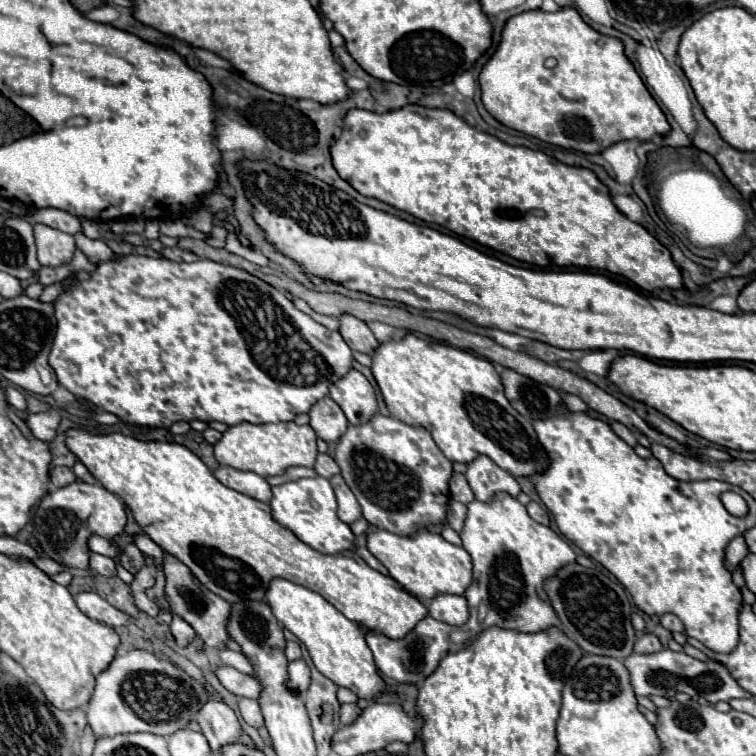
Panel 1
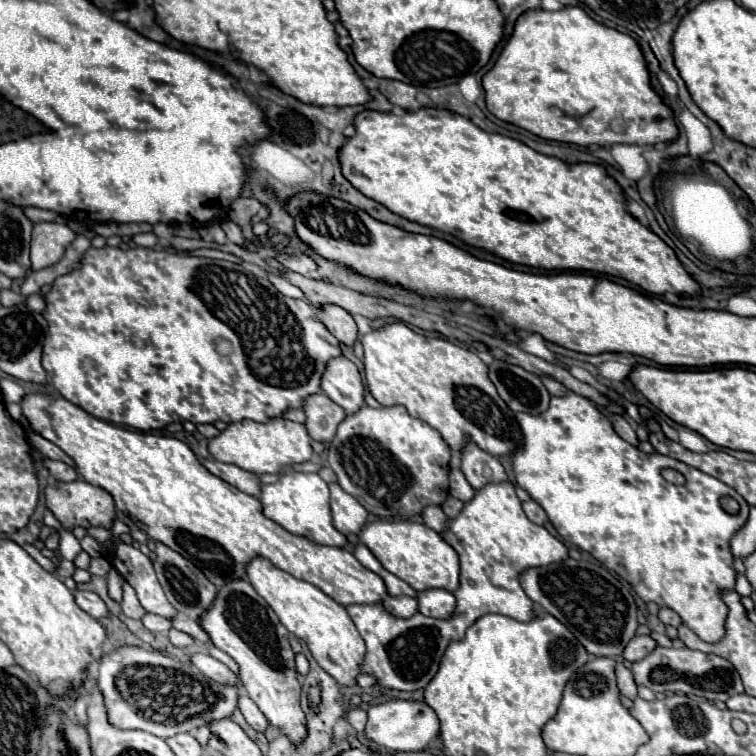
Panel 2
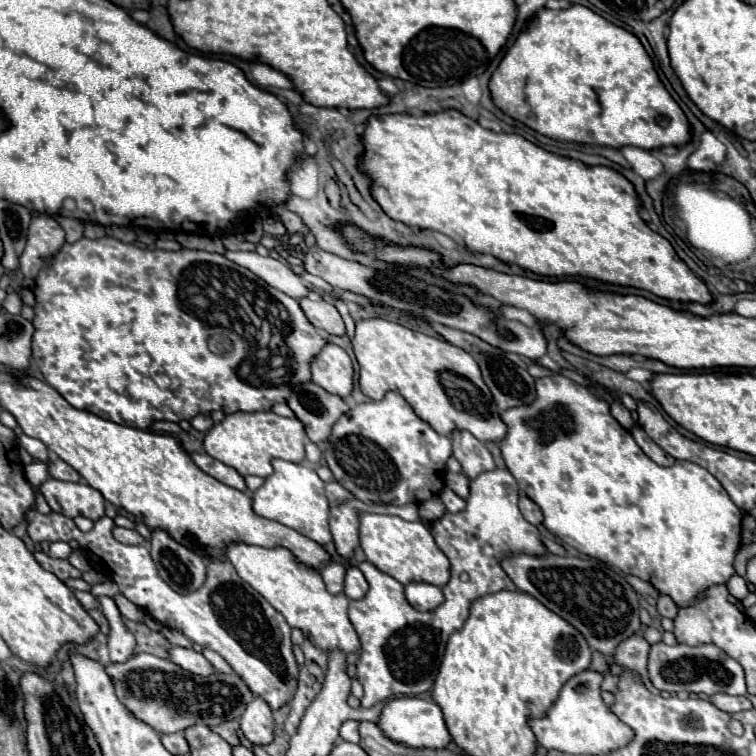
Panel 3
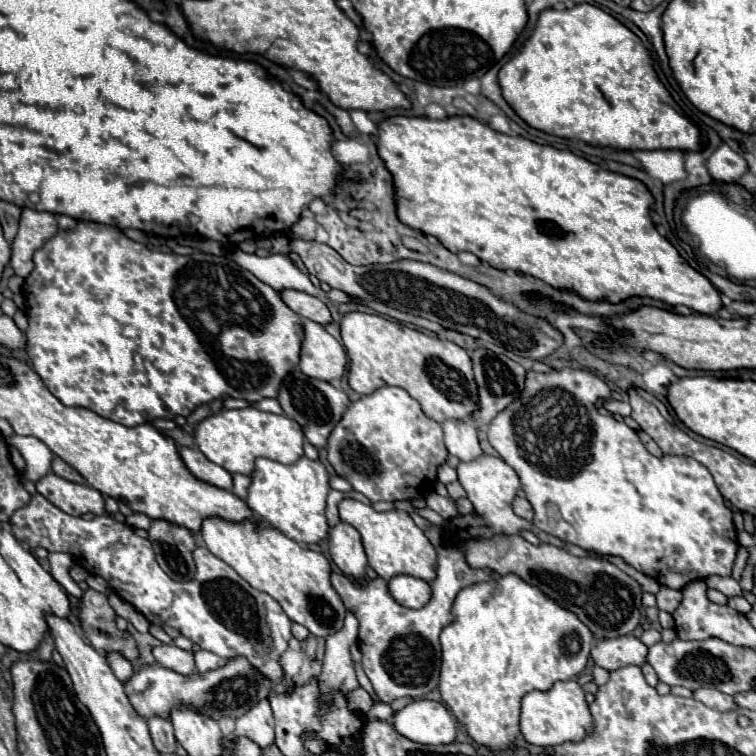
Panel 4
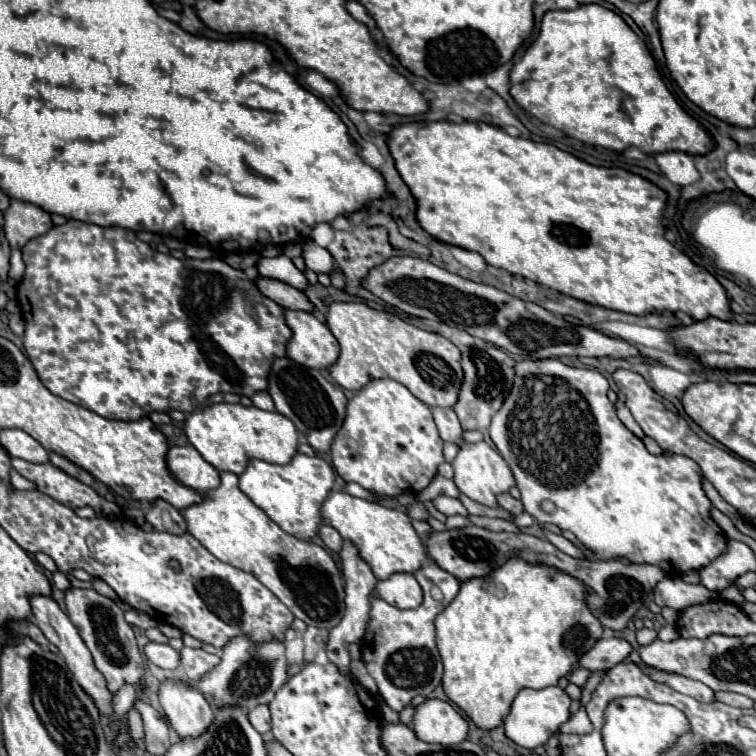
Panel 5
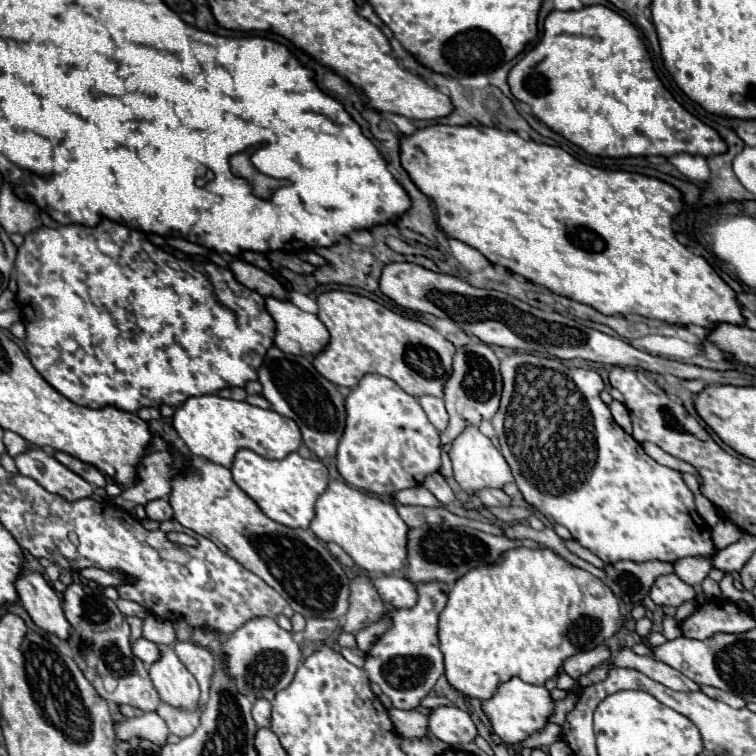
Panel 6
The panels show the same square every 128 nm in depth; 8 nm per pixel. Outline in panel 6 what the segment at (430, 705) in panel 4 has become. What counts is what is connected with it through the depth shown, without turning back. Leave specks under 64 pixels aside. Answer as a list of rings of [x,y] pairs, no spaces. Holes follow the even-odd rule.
[[[442,706],[436,708],[430,716],[430,732],[438,740],[446,744],[462,744],[462,742],[474,742],[478,736],[478,730],[470,718],[468,712],[454,708],[454,706]]]

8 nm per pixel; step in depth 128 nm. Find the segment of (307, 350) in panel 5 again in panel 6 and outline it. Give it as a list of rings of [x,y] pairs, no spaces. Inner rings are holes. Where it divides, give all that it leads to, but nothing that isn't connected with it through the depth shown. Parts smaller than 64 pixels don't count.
[[[266,298],[266,310],[276,322],[274,344],[288,354],[314,356],[328,344],[328,330],[314,314],[302,312],[288,300]]]

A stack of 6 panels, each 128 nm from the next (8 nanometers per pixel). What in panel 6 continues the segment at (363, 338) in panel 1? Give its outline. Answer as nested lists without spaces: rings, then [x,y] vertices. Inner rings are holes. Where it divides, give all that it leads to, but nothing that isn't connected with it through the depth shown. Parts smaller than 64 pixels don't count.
[[[234,258],[230,260],[228,264],[230,272],[234,274],[234,278],[244,284],[246,288],[258,292],[260,296],[272,296],[272,298],[280,298],[280,300],[286,300],[288,298],[288,292],[286,288],[280,284],[280,280],[276,280],[274,276],[270,276],[268,272],[256,268],[254,264],[250,262],[244,262],[240,258]]]

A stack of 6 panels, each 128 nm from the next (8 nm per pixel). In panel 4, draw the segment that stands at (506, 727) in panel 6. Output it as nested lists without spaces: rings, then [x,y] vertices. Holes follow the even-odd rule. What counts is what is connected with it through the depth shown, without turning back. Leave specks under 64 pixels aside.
[[[556,682],[548,692],[536,690],[522,698],[520,734],[528,744],[556,746],[568,740],[582,740],[588,732],[592,732],[592,720],[588,716],[588,704],[584,702],[584,690],[578,682]]]

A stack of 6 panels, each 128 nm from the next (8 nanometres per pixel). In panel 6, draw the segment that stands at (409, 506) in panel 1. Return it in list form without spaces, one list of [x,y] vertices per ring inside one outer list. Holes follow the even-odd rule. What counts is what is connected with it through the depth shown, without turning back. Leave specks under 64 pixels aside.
[[[366,374],[362,380],[350,390],[346,396],[346,430],[338,446],[338,472],[342,478],[360,490],[378,494],[378,496],[392,496],[398,490],[412,488],[424,482],[428,474],[438,472],[440,468],[440,438],[438,430],[432,428],[430,420],[424,416],[418,400],[406,394],[396,382],[384,378],[380,374]]]

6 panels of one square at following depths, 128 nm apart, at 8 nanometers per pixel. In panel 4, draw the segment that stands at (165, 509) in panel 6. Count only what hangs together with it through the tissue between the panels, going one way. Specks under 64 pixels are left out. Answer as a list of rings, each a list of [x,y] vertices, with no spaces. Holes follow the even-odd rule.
[[[152,520],[148,540],[156,552],[160,568],[178,582],[188,582],[196,574],[192,548],[196,548],[194,534],[168,520]]]

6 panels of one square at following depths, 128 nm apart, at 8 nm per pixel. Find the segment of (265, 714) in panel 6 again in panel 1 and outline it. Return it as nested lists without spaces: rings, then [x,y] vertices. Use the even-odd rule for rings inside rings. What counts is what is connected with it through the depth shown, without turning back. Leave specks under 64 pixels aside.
[[[242,698],[242,700],[240,700],[240,714],[242,714],[242,718],[244,718],[250,726],[260,728],[260,726],[264,724],[260,706],[258,706],[258,702],[252,700],[252,698]]]

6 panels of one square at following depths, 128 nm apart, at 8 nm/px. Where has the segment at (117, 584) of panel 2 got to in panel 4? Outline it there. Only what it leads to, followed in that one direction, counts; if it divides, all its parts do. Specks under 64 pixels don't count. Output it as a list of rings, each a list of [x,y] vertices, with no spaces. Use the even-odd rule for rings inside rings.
[[[108,656],[108,662],[110,662],[110,668],[112,668],[112,672],[114,672],[114,676],[124,684],[124,682],[128,682],[130,680],[130,676],[132,676],[132,664],[128,662],[128,660],[124,660],[122,656]]]

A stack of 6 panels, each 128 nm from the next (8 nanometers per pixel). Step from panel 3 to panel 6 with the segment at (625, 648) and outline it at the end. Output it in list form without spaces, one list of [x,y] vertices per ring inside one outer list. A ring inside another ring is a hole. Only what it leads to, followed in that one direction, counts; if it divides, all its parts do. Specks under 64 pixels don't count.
[[[598,646],[598,648],[594,648],[594,650],[580,652],[580,654],[574,654],[574,656],[566,658],[564,664],[562,664],[562,670],[564,670],[570,678],[578,680],[582,674],[588,674],[594,666],[606,662],[608,656],[610,656],[610,650],[608,650],[606,646]]]

